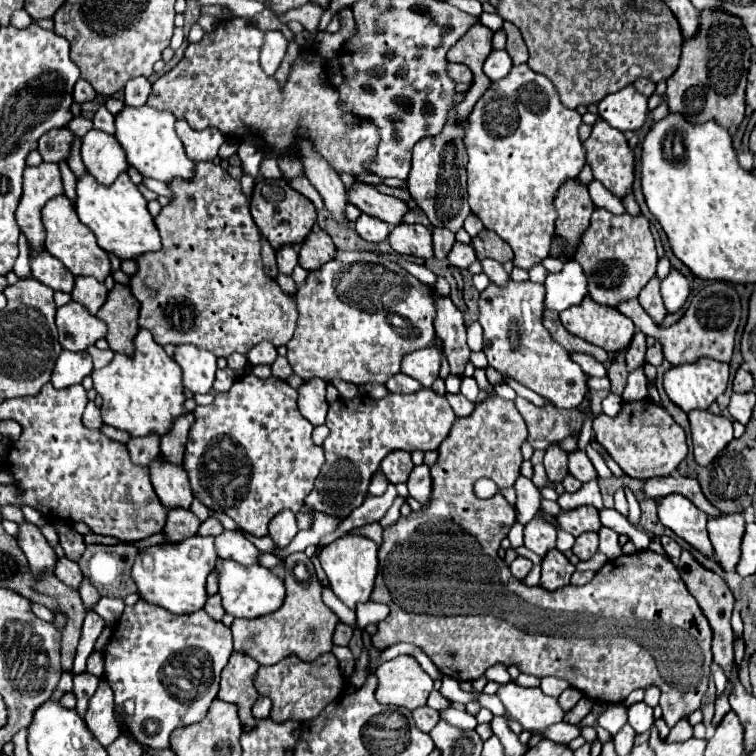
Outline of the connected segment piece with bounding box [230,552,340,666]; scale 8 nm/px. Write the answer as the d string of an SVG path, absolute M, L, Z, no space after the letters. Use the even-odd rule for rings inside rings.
M294 552L284 558L286 566L286 604L278 612L270 616L260 616L258 620L234 620L230 630L234 636L234 650L242 652L264 666L272 666L286 656L298 656L302 662L312 662L318 656L324 656L332 650L332 636L338 626L338 616L322 602L322 584L316 578L314 564L304 552ZM302 562L310 572L308 584L300 584L292 572L292 568Z

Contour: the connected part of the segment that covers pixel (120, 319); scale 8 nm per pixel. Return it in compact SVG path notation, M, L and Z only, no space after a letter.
M116 284L114 290L110 290L106 304L96 314L100 320L106 322L108 334L106 340L110 344L110 350L132 356L136 346L134 338L138 334L138 302L134 300L130 288Z

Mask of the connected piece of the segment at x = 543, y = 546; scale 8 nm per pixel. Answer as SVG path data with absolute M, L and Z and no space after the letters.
M534 518L524 526L524 546L544 558L552 548L556 548L556 528L540 518Z

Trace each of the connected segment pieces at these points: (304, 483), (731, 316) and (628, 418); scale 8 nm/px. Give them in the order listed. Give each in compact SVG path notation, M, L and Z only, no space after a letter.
M246 374L238 378L228 392L216 394L210 406L198 406L194 410L194 424L190 426L184 452L184 470L190 478L192 494L208 510L222 512L236 520L248 534L266 536L268 522L282 512L282 508L300 512L302 500L312 492L314 476L320 472L324 452L322 446L312 442L314 426L300 414L296 400L298 392L286 380L276 376L260 380L254 374Z
M714 282L706 288L702 288L692 298L686 314L670 328L656 326L650 320L650 316L646 316L646 312L642 310L642 306L638 304L636 298L622 300L616 306L616 310L622 312L624 316L628 316L636 324L636 328L642 330L646 336L658 338L662 348L664 348L664 358L672 366L692 364L700 358L712 358L712 360L718 360L718 362L730 362L730 358L732 358L734 336L736 336L736 328L740 324L740 300L738 300L738 294L734 292L734 288L726 282Z
M648 400L624 402L622 412L616 418L610 418L606 414L596 416L594 432L596 432L596 440L616 460L622 472L638 480L672 474L688 454L684 430L672 420L672 416L662 406L656 406Z

